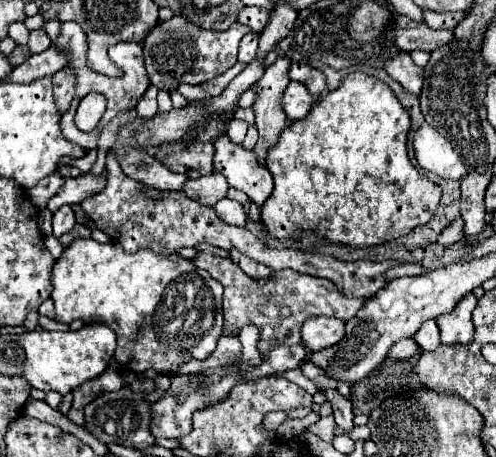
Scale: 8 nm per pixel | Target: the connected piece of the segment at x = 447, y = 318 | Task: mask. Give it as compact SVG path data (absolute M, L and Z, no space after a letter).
M473 293L465 295L465 299L461 299L457 303L457 307L447 313L447 315L439 315L437 327L441 331L441 343L445 345L469 345L473 339L473 323L471 323L471 313L477 305L477 299Z

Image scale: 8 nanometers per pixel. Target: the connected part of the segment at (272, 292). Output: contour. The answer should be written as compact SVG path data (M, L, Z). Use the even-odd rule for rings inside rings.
M197 253L191 261L199 269L209 271L209 275L225 287L225 293L223 293L223 317L225 317L223 335L237 337L245 325L255 325L261 335L257 349L265 357L279 343L283 343L283 345L301 343L301 323L305 319L309 319L313 315L325 315L325 317L337 317L337 319L349 321L365 303L365 299L341 295L337 291L337 287L327 279L303 275L293 269L273 271L269 275L269 279L255 281L249 275L245 275L231 259L223 259L219 255Z

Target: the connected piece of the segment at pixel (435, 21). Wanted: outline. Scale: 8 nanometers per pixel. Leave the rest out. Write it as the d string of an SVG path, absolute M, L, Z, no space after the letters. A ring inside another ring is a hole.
M425 9L423 11L425 15L425 23L433 29L453 29L461 19L463 19L463 13L435 13L435 11L429 11Z

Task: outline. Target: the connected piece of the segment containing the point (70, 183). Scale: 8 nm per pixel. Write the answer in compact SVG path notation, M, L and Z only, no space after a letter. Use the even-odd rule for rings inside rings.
M87 173L87 175L79 175L77 179L65 179L65 185L63 185L61 193L57 193L55 197L49 199L47 209L57 211L63 205L81 203L83 199L91 197L93 193L99 193L101 189L105 189L105 185L107 185L107 175L105 173L101 173L99 177Z

